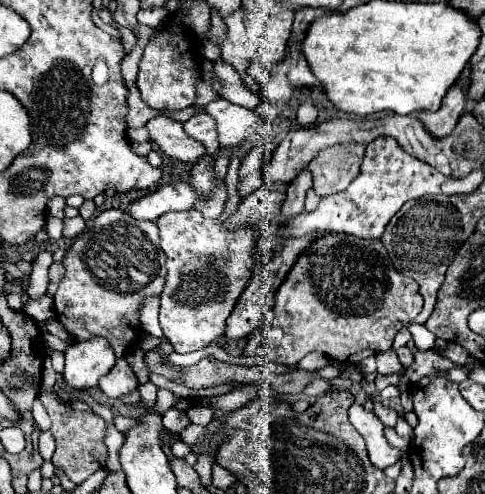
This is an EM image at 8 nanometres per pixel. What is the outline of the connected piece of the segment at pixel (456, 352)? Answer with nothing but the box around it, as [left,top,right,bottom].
[443,342,469,364]

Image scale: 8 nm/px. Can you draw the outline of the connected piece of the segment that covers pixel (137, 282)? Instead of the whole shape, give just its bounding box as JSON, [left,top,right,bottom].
[55,210,165,358]

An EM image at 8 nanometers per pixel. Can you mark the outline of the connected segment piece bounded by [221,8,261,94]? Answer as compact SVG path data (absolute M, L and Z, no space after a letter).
M239 8L229 18L225 18L225 24L229 28L227 40L221 44L221 56L227 64L235 68L235 72L241 76L241 82L255 94L261 92L261 84L249 74L251 62L257 58L257 46L247 38L245 26L243 26L243 10Z

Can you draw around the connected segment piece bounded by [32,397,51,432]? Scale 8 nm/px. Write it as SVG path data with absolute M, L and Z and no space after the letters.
M37 397L32 406L32 415L43 432L45 430L49 430L49 426L51 426L51 420L49 420L49 416L47 416L47 411L45 410L44 406L41 404L41 401Z

